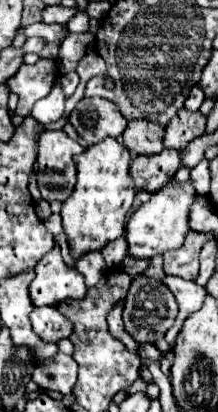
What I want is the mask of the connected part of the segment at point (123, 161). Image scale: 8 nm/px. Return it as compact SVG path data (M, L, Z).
M106 138L104 142L92 144L76 156L78 182L74 186L74 192L62 204L60 210L62 226L70 240L74 256L86 254L90 250L100 250L106 246L106 240L116 240L124 236L126 216L136 196L136 190L128 174L130 162L130 150L116 138Z

